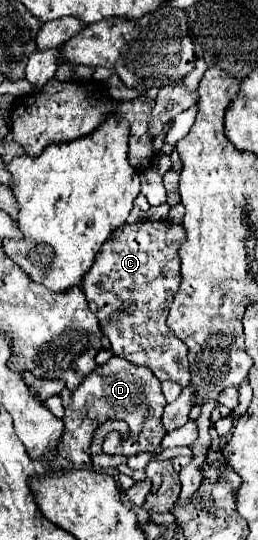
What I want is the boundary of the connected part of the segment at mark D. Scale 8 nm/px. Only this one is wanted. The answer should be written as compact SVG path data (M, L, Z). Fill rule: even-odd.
M113 357L105 365L97 367L93 371L93 375L89 375L83 381L83 385L79 385L79 389L75 389L75 393L65 389L61 393L61 397L63 397L67 415L63 417L65 429L63 429L61 441L57 445L57 451L59 451L61 457L69 459L77 467L89 467L89 449L91 449L93 433L107 419L123 419L123 421L127 421L129 429L131 429L131 439L139 437L139 431L143 429L145 421L155 423L155 425L151 425L151 431L147 433L151 437L141 437L141 441L137 441L139 443L137 451L153 453L159 447L159 443L163 441L165 433L167 433L163 423L161 423L163 407L167 405L167 401L165 401L165 397L161 393L161 383L145 367L137 367L137 365L133 365L133 363L125 361L125 359ZM137 407L151 407L151 417L145 417L141 411L133 411Z

